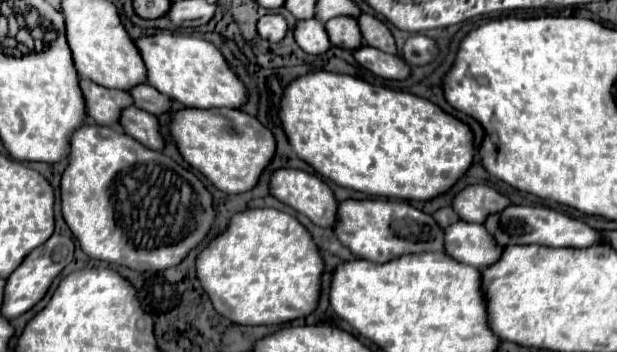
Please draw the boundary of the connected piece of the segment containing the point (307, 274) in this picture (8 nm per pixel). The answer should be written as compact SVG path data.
M254 208L232 218L228 230L196 260L196 274L218 314L236 324L286 324L310 316L320 300L324 258L312 234L290 214Z

